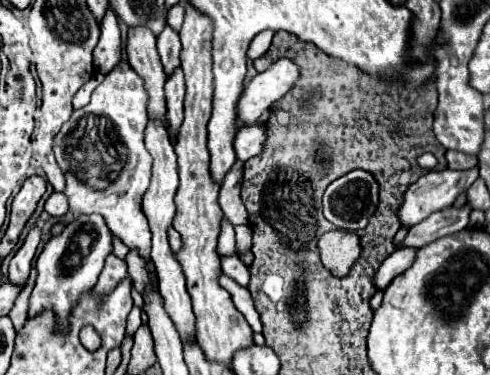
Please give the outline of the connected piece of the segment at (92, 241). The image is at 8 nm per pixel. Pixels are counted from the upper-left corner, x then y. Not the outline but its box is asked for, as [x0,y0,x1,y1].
[27,214,111,334]

